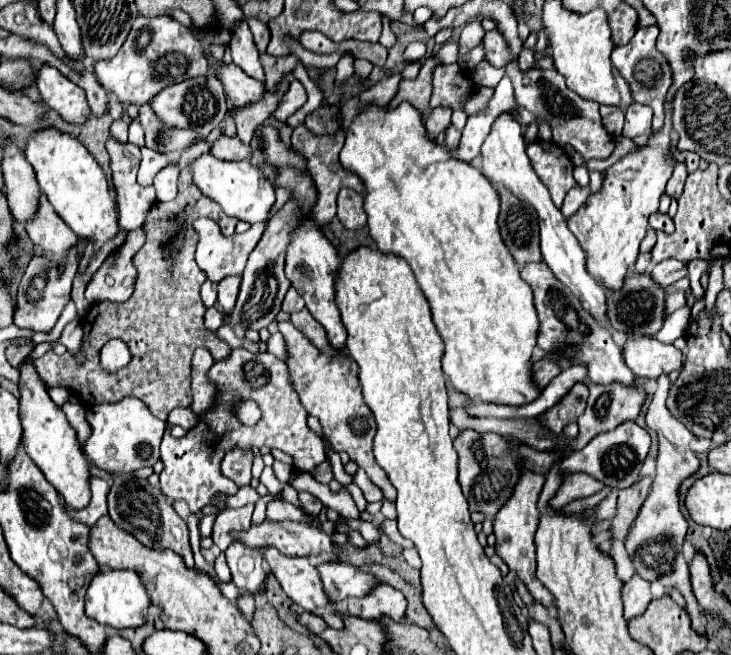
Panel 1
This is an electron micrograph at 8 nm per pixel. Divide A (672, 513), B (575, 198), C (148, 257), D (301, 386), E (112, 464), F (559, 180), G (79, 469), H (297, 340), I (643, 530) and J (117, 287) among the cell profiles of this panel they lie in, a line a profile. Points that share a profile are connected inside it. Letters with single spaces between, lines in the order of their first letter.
A I
B
C
D H
E
F
G
J

